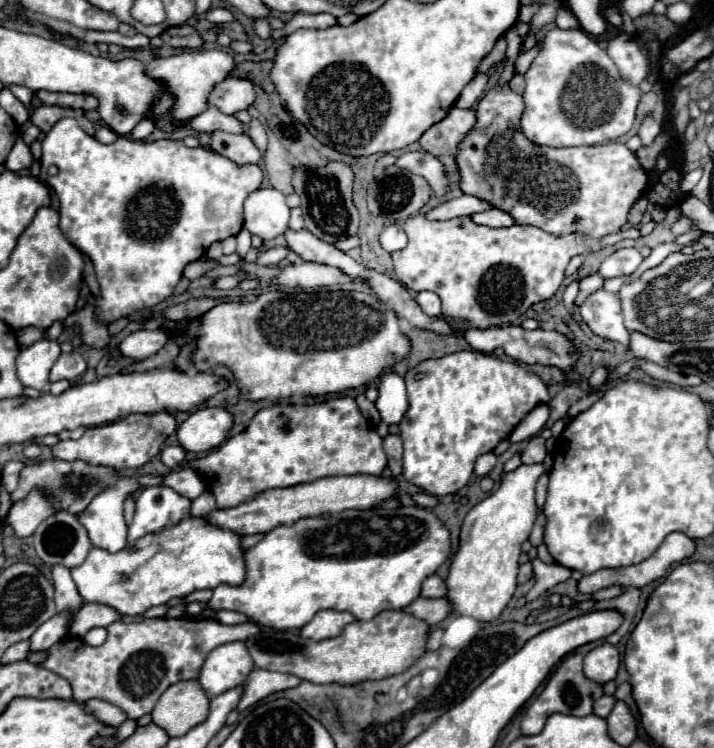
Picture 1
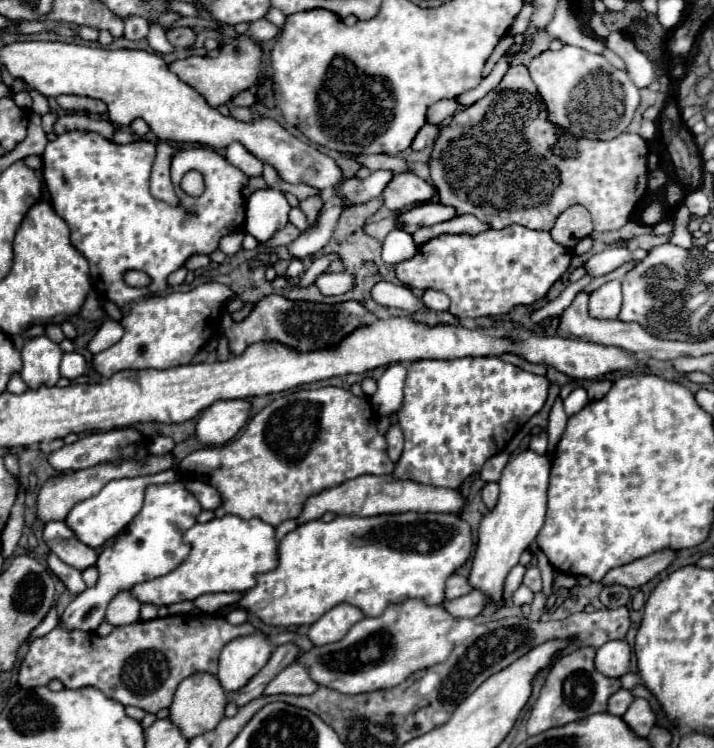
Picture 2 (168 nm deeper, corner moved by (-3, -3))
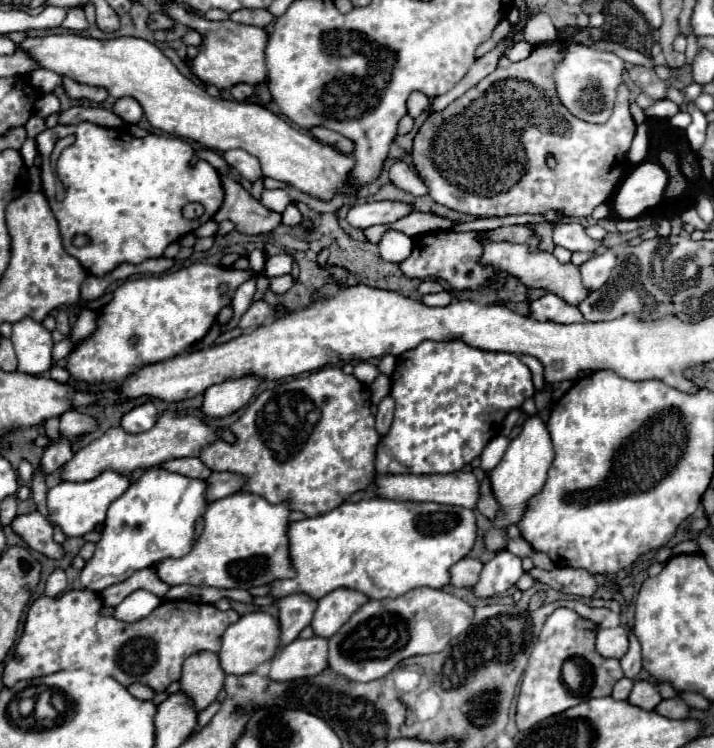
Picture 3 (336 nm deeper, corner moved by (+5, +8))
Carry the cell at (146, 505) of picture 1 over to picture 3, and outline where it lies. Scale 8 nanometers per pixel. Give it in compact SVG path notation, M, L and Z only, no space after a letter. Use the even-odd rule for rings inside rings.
M149 470L123 496L111 502L95 554L81 570L81 586L93 594L127 580L133 572L165 558L181 558L191 550L195 520L205 512L205 482L167 470Z

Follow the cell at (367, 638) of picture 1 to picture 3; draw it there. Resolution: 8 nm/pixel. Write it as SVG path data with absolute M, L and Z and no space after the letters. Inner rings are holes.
M415 588L393 600L369 600L329 638L329 668L353 682L387 676L401 660L441 652L473 622L473 608L443 590Z

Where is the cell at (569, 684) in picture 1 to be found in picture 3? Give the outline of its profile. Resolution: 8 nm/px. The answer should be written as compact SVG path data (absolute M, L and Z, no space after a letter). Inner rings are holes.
M557 608L545 622L541 636L533 648L533 654L529 658L529 664L523 674L519 700L517 700L517 728L527 730L533 724L555 716L571 706L577 706L583 698L575 696L567 690L567 686L561 682L561 666L567 658L585 658L593 668L593 696L609 696L615 680L623 678L623 670L619 666L619 660L607 660L595 652L595 628L587 624L577 612L571 612L569 608Z

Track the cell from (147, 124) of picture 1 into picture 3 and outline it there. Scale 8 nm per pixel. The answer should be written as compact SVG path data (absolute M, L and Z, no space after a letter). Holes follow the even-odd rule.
M119 98L113 106L113 112L125 122L125 124L137 124L143 116L143 110L135 98Z

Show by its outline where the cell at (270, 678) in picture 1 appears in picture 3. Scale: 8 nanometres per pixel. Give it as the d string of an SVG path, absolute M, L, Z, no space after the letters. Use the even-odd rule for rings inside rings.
M313 636L309 640L293 640L271 660L269 678L275 682L301 680L317 676L327 668L327 638Z

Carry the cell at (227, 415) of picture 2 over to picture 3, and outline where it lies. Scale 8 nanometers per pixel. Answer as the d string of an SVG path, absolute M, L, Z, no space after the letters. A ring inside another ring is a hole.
M243 376L237 380L225 380L205 390L201 412L207 418L225 418L243 408L255 394L259 380L255 376Z

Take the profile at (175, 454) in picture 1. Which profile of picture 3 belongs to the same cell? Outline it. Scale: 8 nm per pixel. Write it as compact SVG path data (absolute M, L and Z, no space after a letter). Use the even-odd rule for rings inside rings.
M147 402L147 404L141 404L141 406L133 408L131 412L127 412L121 420L121 428L131 434L137 434L137 432L151 430L155 426L155 422L157 422L155 406L151 402Z

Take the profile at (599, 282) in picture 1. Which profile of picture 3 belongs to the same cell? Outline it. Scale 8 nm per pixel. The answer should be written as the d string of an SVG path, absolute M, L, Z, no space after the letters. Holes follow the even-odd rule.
M547 294L539 300L531 302L531 316L539 322L559 322L559 324L573 324L573 322L585 322L583 314L579 312L579 306L573 306L565 302L557 294Z

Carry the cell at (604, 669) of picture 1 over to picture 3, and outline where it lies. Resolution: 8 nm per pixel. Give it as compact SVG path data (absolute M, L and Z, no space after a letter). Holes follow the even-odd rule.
M623 626L617 628L599 628L597 630L597 642L595 648L603 658L621 658L627 652L627 630Z

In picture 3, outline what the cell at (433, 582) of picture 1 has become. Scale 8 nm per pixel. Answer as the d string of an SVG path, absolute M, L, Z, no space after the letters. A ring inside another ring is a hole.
M475 558L459 560L449 570L451 586L455 586L455 588L471 588L471 586L475 586L475 582L479 580L481 568L483 568L483 564L479 560L475 560Z

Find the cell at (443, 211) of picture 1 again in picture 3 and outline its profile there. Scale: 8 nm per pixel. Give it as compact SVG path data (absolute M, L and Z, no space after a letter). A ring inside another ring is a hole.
M383 200L383 202L365 202L359 206L353 206L347 214L347 222L355 228L369 228L373 224L389 224L399 218L405 218L413 212L413 206L409 202L395 202L395 200Z

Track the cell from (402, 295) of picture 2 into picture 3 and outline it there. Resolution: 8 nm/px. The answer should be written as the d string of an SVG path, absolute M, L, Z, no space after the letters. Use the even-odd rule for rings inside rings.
M443 290L443 292L437 292L437 294L419 296L419 302L423 302L425 306L447 306L447 304L453 302L453 296L451 296L451 292Z

